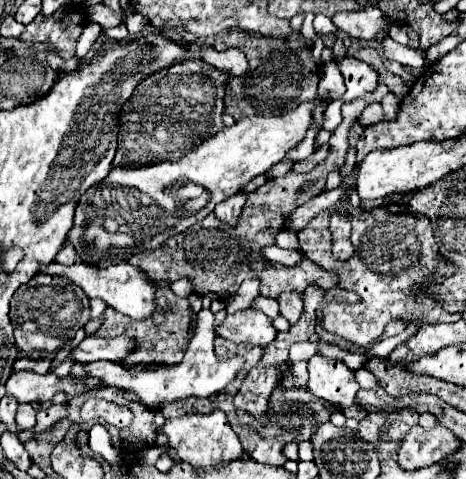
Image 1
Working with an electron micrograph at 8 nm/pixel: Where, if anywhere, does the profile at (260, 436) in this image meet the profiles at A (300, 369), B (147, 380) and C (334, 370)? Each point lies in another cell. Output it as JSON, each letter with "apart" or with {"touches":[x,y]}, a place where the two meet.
{"A":{"touches":[290,389]},"B":{"touches":[181,399]},"C":{"touches":[321,398]}}

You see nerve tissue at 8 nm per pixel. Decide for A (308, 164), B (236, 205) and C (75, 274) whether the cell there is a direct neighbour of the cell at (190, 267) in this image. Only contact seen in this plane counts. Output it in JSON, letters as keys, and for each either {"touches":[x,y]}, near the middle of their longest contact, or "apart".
{"A":{"touches":[315,167]},"B":{"touches":[239,217]},"C":{"touches":[140,269]}}

